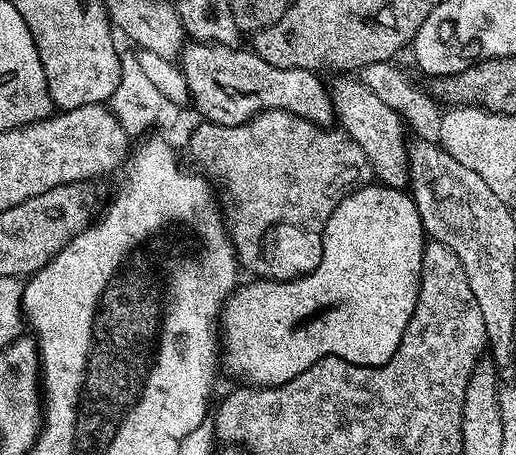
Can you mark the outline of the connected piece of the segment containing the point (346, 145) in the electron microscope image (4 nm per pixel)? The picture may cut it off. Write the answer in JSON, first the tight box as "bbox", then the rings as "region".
{"bbox":[188,110,373,282],"region":[[[264,110],[256,114],[248,122],[243,122],[237,126],[215,126],[212,122],[201,121],[200,126],[192,130],[192,135],[188,138],[188,154],[197,162],[195,165],[213,183],[220,182],[219,189],[222,191],[222,213],[226,219],[226,225],[230,231],[232,247],[236,249],[236,260],[245,271],[249,270],[249,275],[260,280],[271,280],[273,282],[289,282],[291,278],[299,278],[301,274],[309,274],[314,268],[318,268],[320,255],[322,253],[322,235],[324,225],[330,220],[334,208],[346,197],[359,190],[361,186],[369,185],[373,181],[372,165],[370,160],[366,160],[366,152],[354,144],[354,140],[349,138],[343,130],[339,128],[325,128],[314,124],[310,120],[302,120],[285,110]]]}

